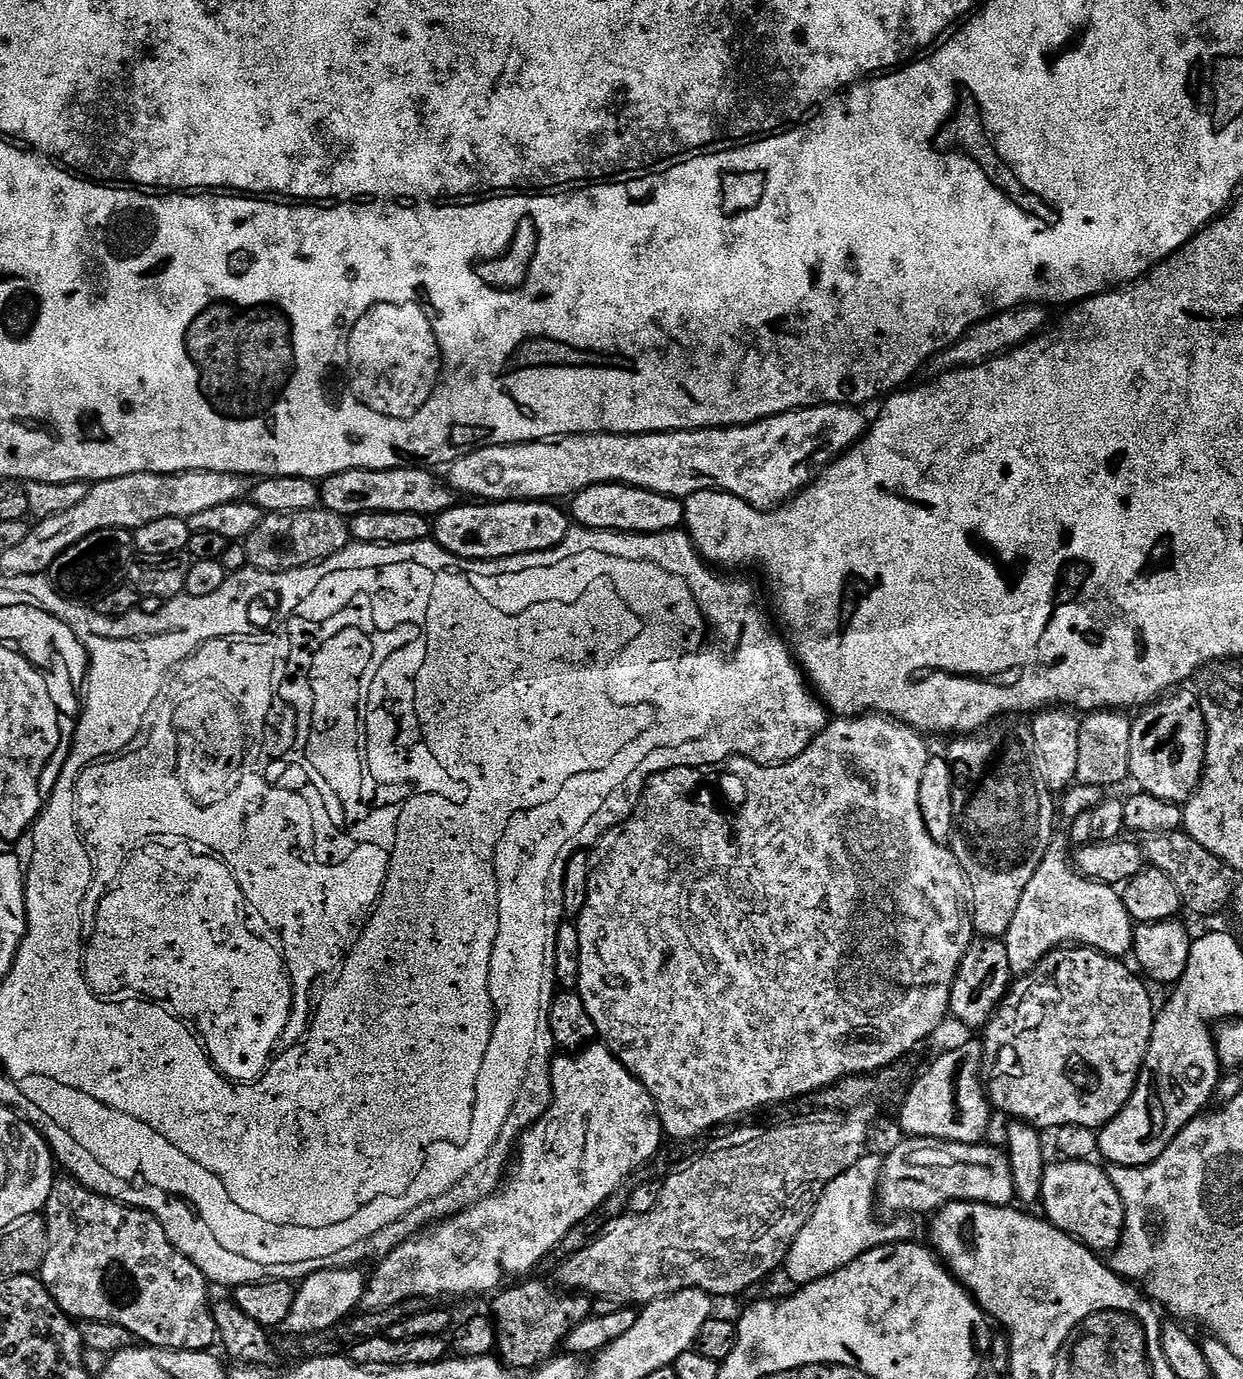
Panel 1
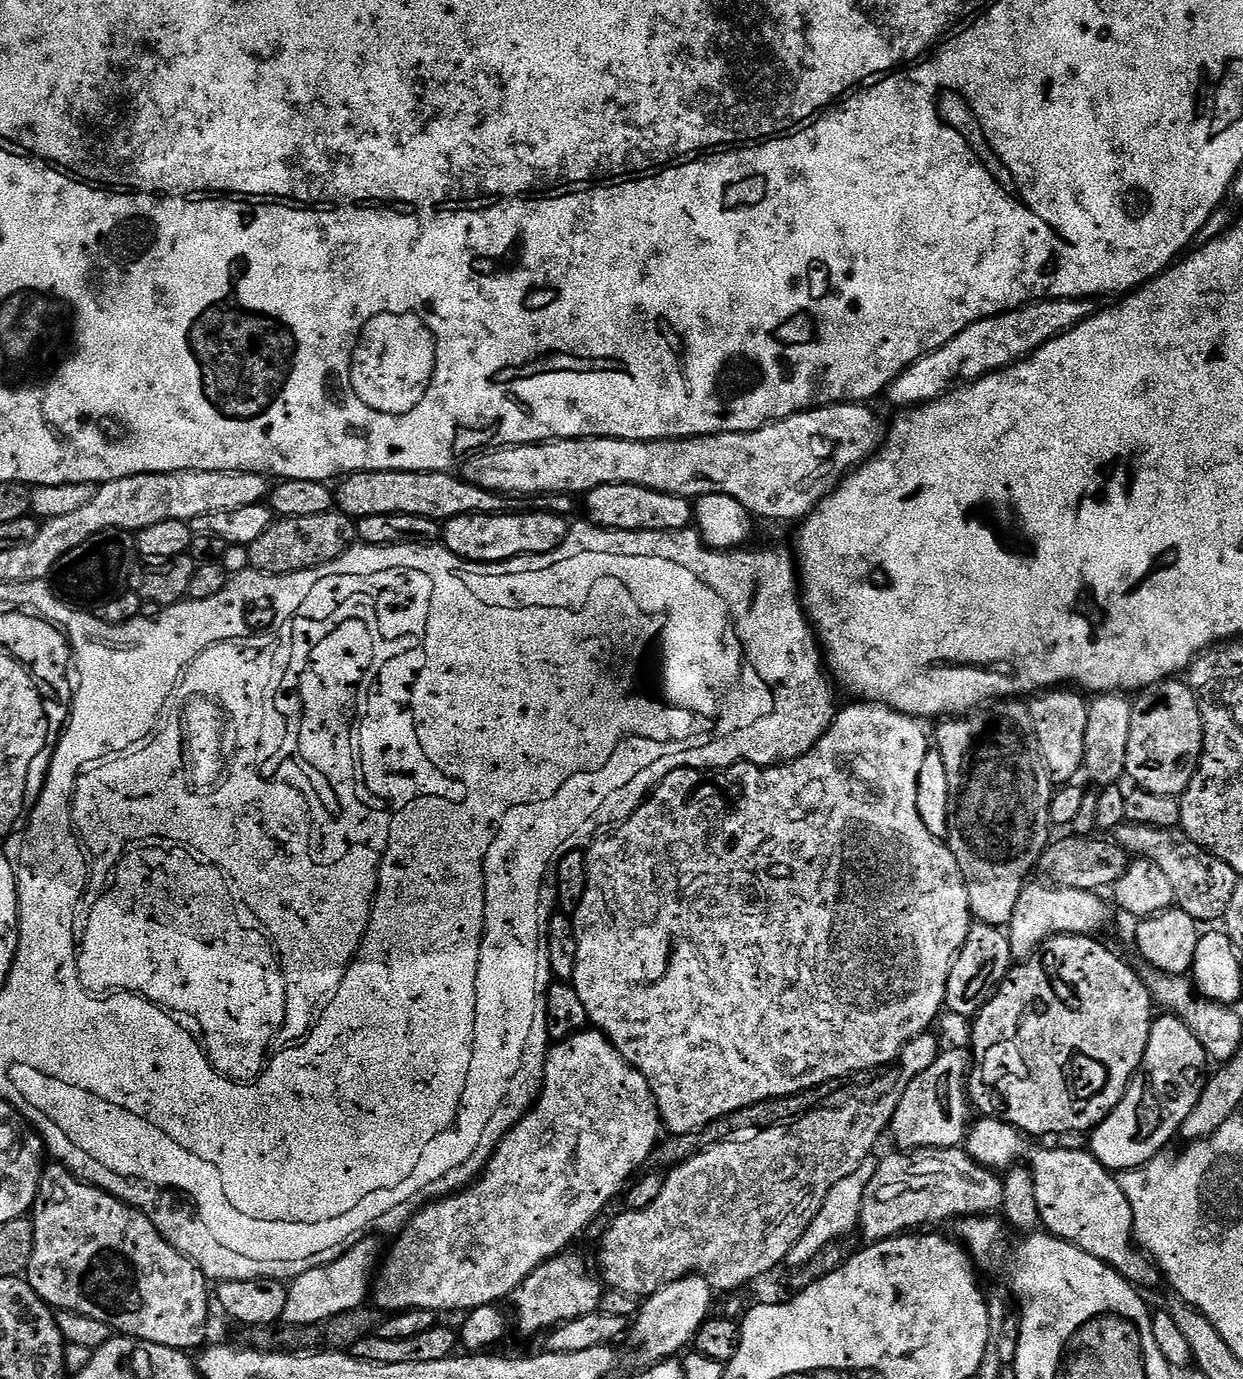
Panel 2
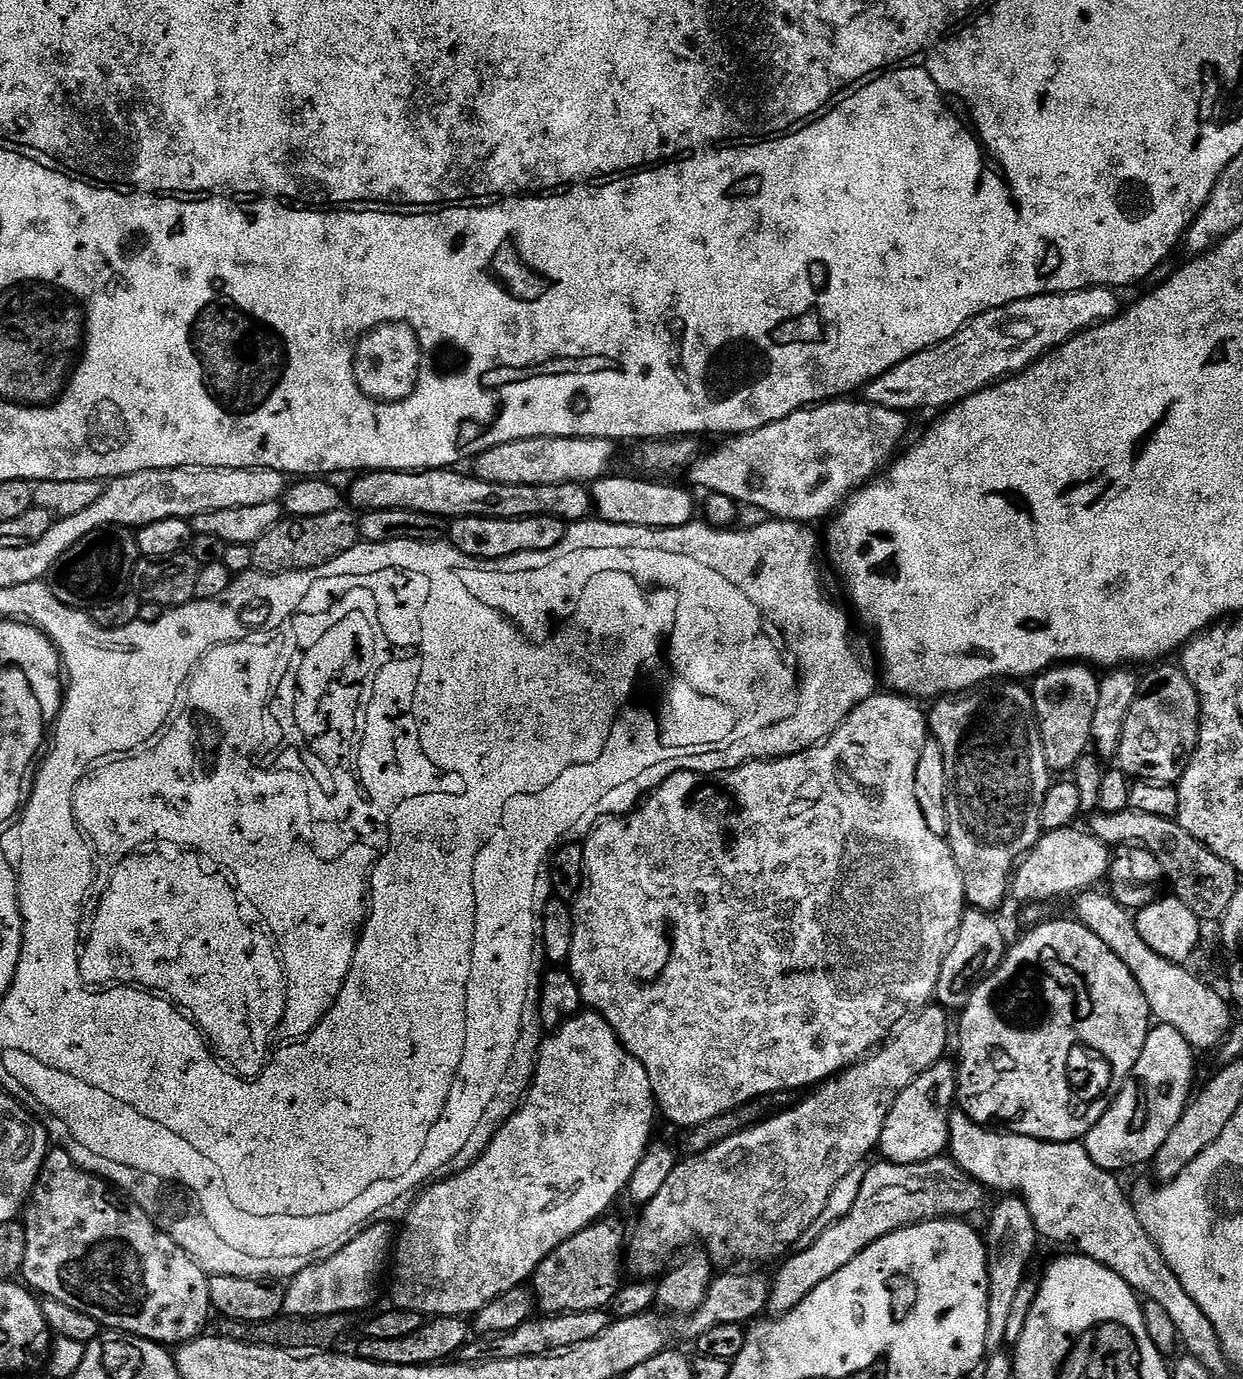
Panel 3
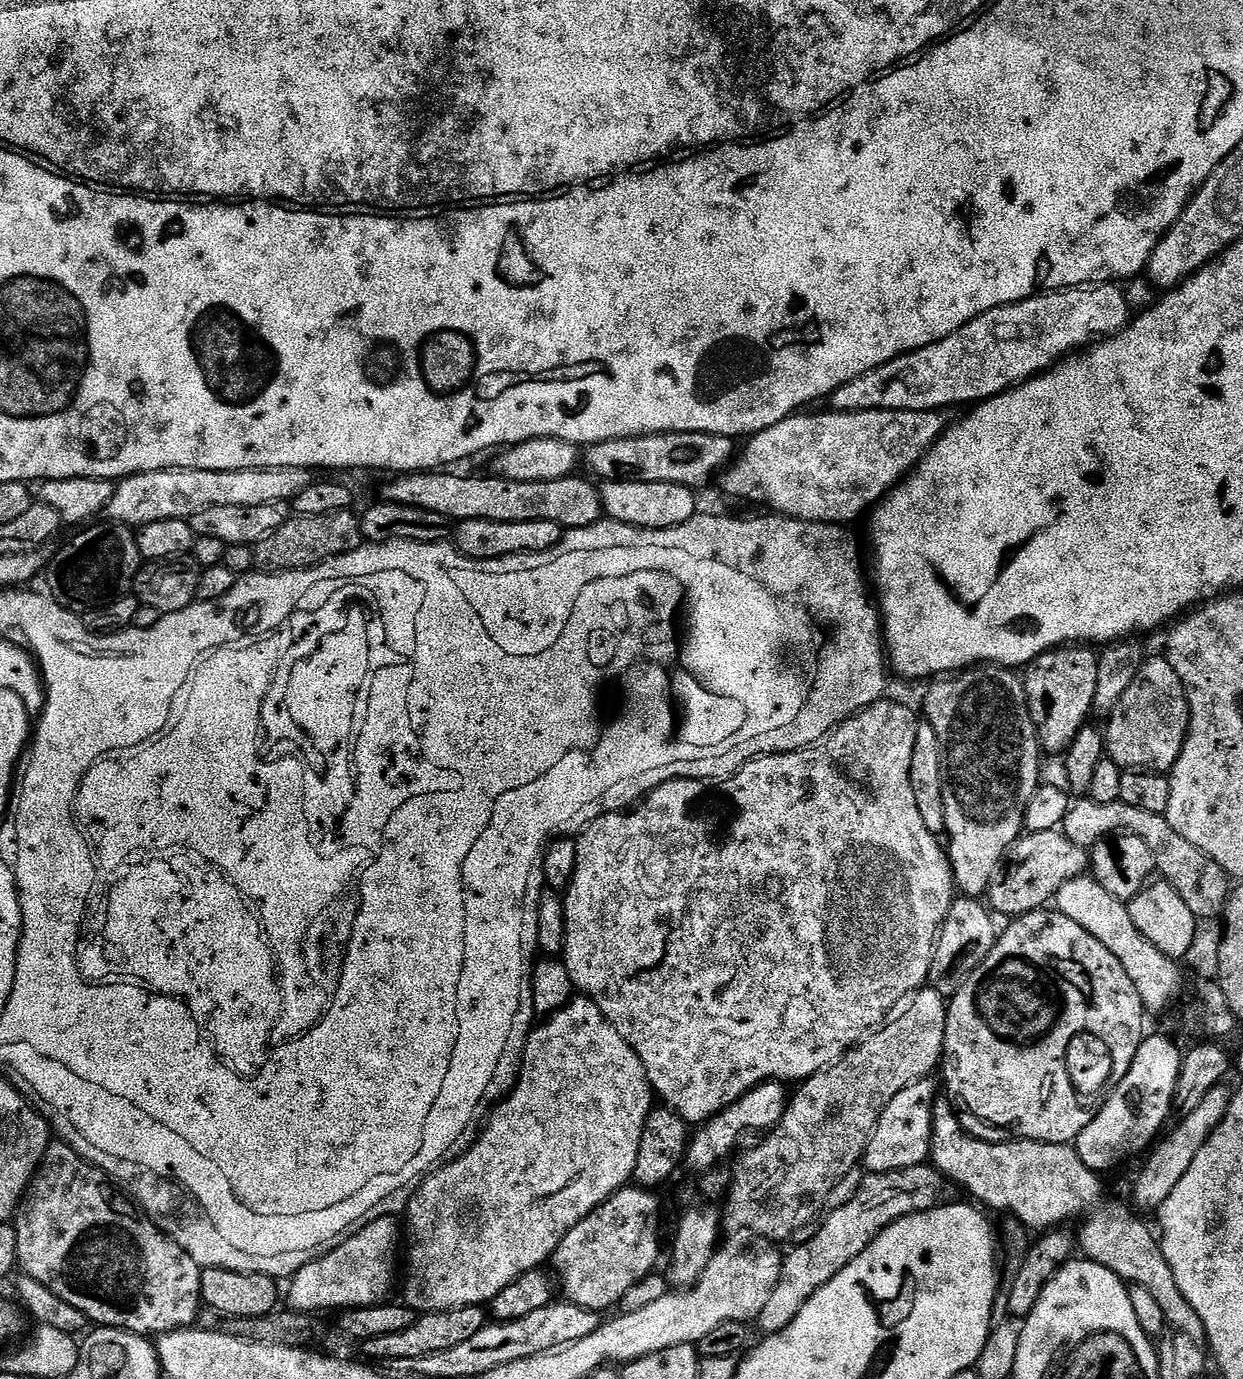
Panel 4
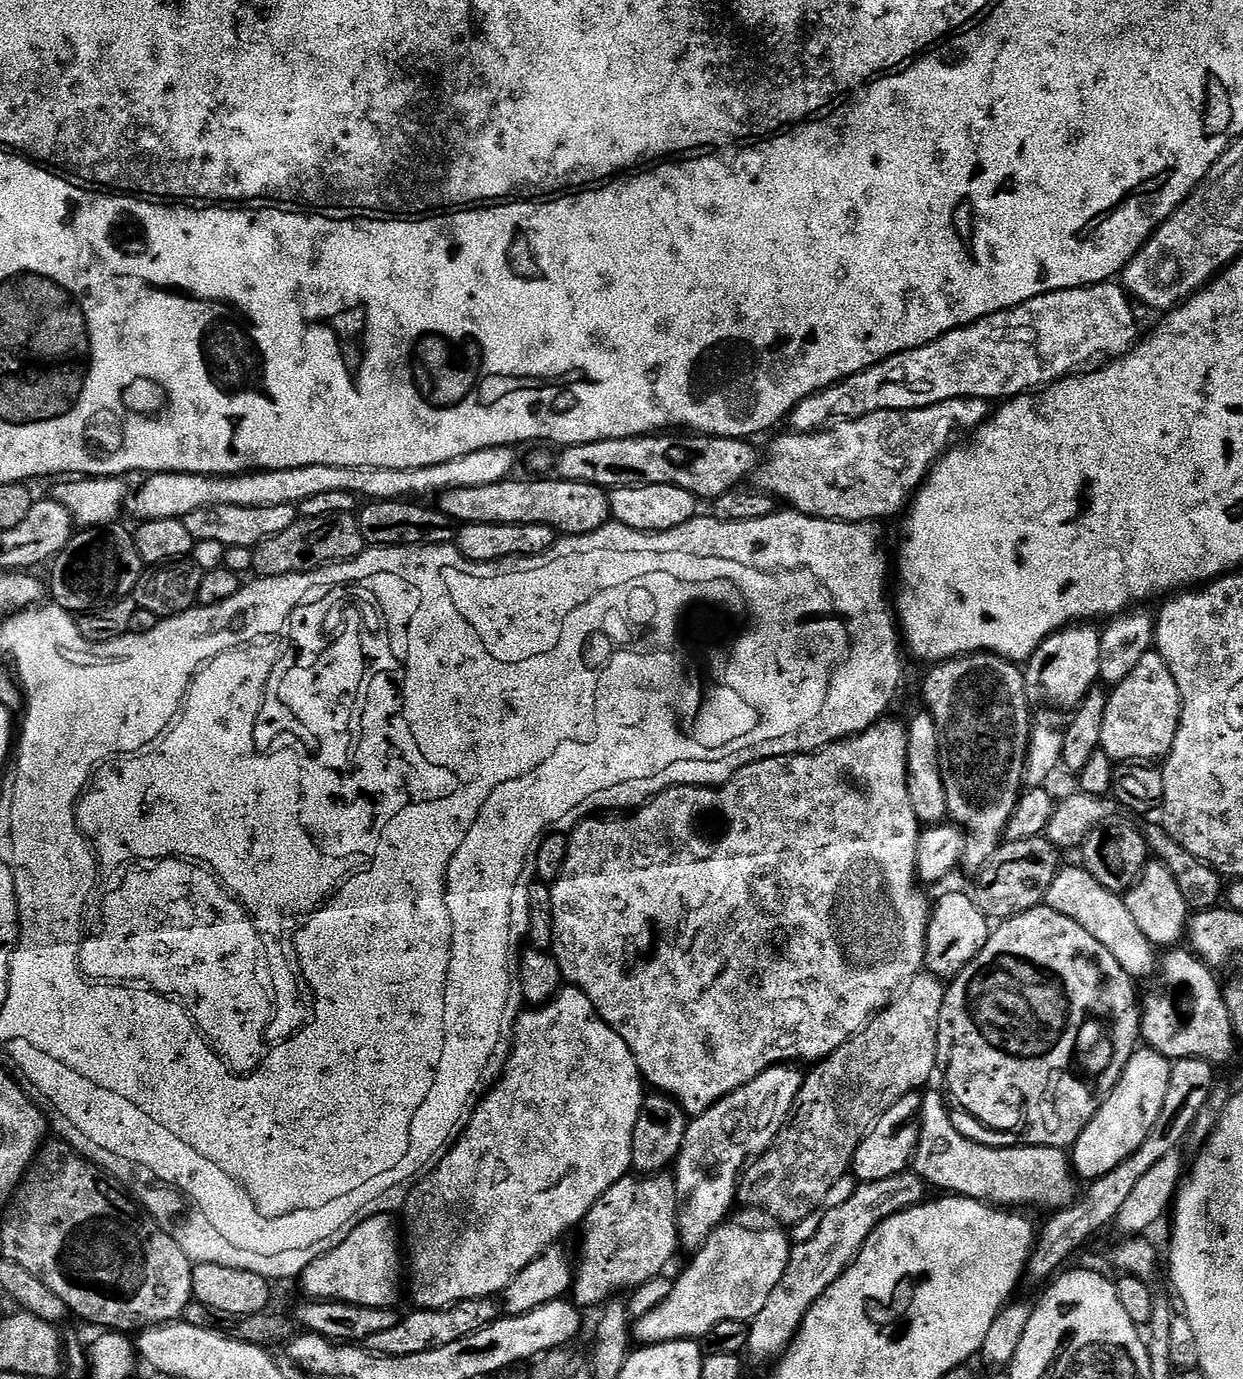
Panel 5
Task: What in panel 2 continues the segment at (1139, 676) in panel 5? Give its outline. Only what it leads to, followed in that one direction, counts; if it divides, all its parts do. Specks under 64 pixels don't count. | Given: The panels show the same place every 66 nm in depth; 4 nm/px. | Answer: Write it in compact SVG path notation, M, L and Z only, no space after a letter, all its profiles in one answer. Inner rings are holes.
M1160 680L1133 699L1130 742L1126 745L1127 779L1132 779L1137 789L1177 798L1190 786L1204 749L1200 702L1193 685L1181 680Z

